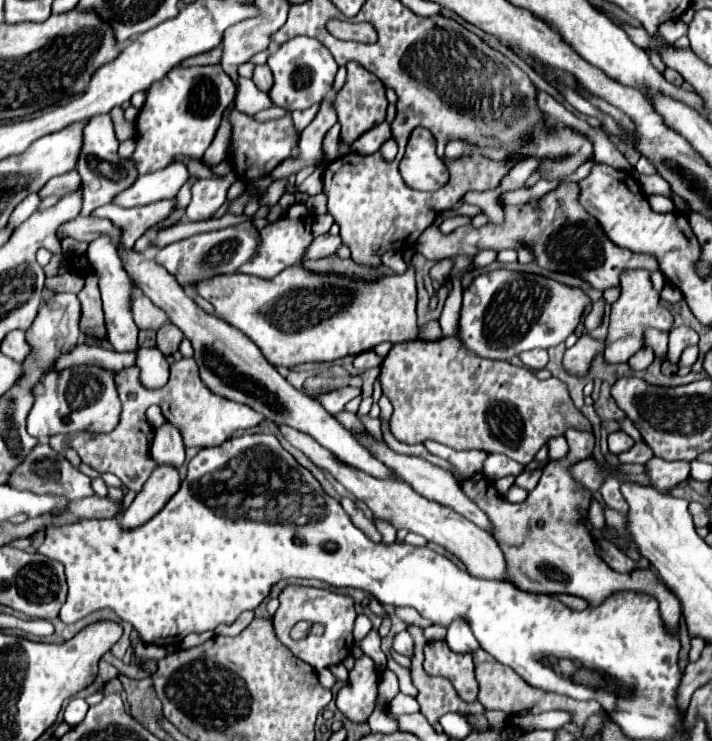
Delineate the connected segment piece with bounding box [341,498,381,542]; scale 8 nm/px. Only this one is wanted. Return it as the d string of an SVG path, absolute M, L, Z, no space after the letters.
M341 498L341 506L343 506L343 510L351 516L351 522L353 522L359 530L363 530L371 540L381 542L381 534L377 532L375 524L363 514L363 510L361 510L353 500L349 500L349 498Z

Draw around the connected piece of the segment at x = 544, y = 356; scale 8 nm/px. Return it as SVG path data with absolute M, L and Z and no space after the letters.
M529 350L529 352L523 352L519 358L521 358L521 362L523 362L527 368L531 368L531 370L541 370L541 368L545 368L547 362L549 362L547 350Z

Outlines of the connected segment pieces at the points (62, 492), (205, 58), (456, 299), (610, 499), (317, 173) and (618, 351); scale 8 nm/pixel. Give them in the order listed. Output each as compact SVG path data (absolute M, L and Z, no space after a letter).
M41 442L25 456L25 460L17 464L17 468L13 468L9 476L9 484L33 492L57 492L59 496L67 496L69 500L77 500L93 494L91 478L81 474L75 466L71 466L71 462L59 452L57 452L57 468L55 468L55 450L49 444L41 444Z
M217 46L209 52L203 52L201 56L193 56L189 60L185 60L181 66L211 66L211 64L219 64L221 56L223 56L223 50L221 50L221 46Z
M453 284L449 298L445 300L445 306L443 306L443 312L441 312L441 318L439 318L445 336L451 336L457 330L457 316L459 316L459 310L461 310L461 292L463 292L461 284Z
M607 476L599 488L599 494L605 502L605 506L621 512L621 514L627 514L629 512L629 506L621 494L621 486L623 486L623 480L619 480L617 476Z
M316 169L308 178L304 180L302 184L297 186L291 186L291 184L287 184L287 186L285 186L285 192L291 192L291 194L293 194L293 192L299 191L306 193L309 196L321 193L323 191L322 174L322 170Z
M629 270L621 274L621 296L611 304L611 324L605 340L605 358L613 364L627 362L635 352L645 346L645 328L657 328L669 332L673 328L673 314L661 304L659 294L655 292L649 272Z

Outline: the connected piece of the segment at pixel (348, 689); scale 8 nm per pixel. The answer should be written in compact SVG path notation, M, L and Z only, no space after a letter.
M363 656L349 672L349 684L337 694L337 708L353 722L363 722L375 710L379 676L373 670L373 660Z

